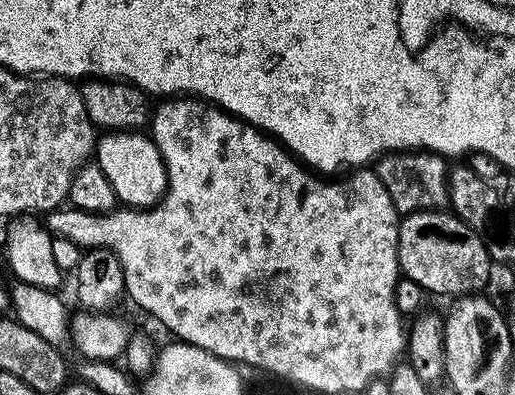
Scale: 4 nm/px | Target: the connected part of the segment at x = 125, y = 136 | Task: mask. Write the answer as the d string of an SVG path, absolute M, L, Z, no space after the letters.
M109 131L100 134L93 159L109 179L109 184L124 206L133 209L154 206L167 191L167 170L150 134L139 131Z

